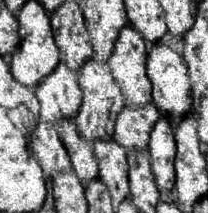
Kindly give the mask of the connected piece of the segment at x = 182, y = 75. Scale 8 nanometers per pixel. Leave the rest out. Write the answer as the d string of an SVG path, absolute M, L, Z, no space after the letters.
M156 41L148 51L146 73L154 85L152 97L156 107L170 118L184 117L192 108L192 83L184 57L168 51L162 41Z

